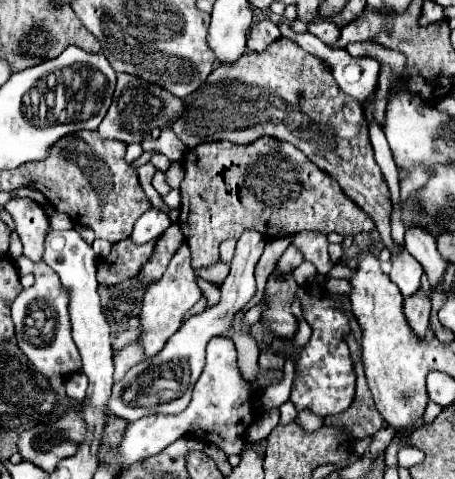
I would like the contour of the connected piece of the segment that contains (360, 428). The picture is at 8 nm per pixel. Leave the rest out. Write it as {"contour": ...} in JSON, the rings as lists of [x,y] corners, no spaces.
{"contour":[[[362,358],[354,364],[356,372],[356,396],[354,402],[346,412],[340,412],[336,416],[326,416],[324,424],[328,426],[338,426],[338,428],[348,428],[356,438],[368,438],[382,428],[384,420],[380,412],[374,408],[374,400],[370,396],[370,388],[366,384],[364,368],[362,368]]]}

